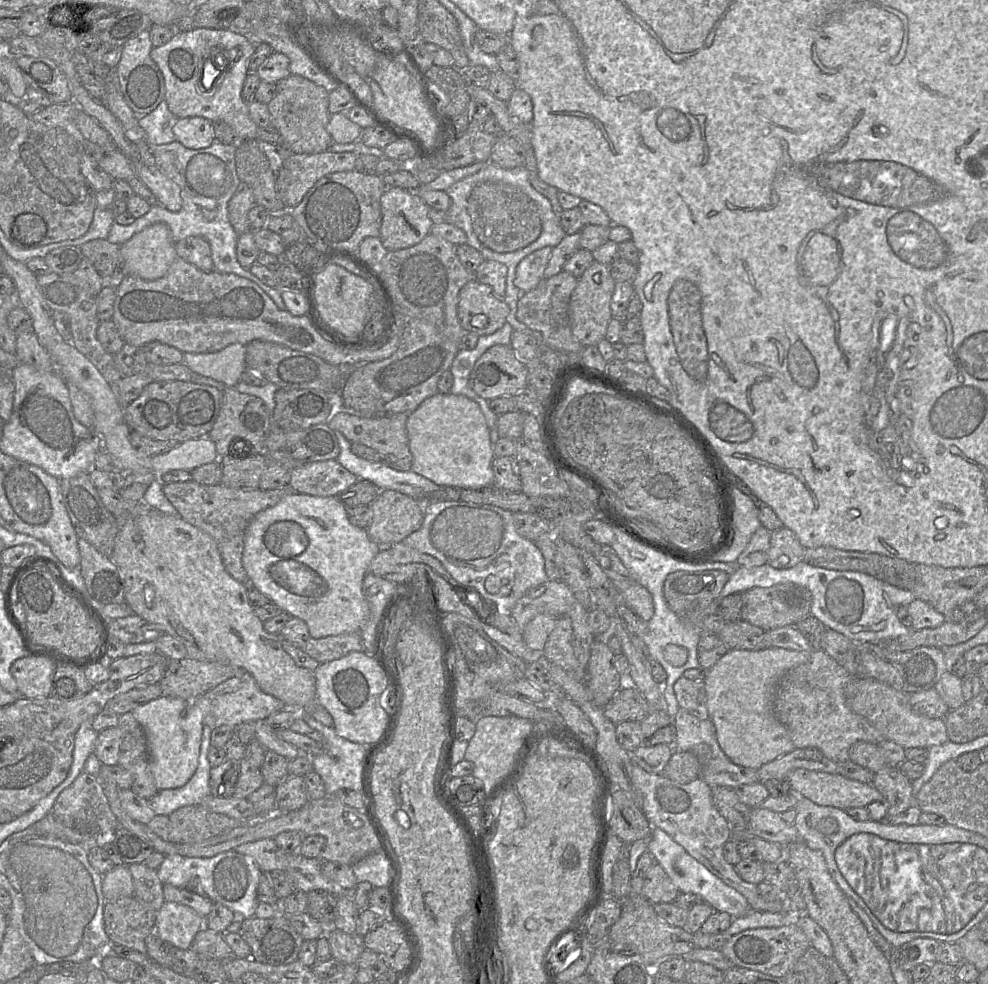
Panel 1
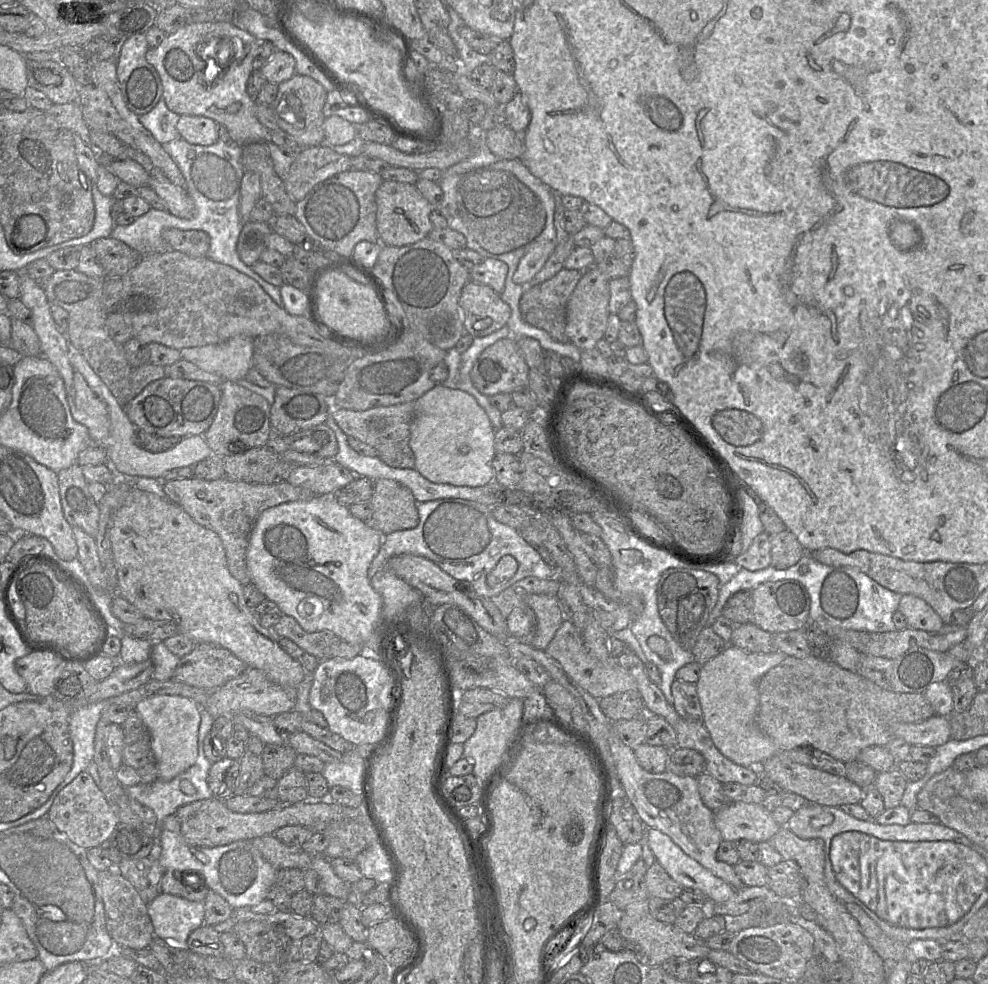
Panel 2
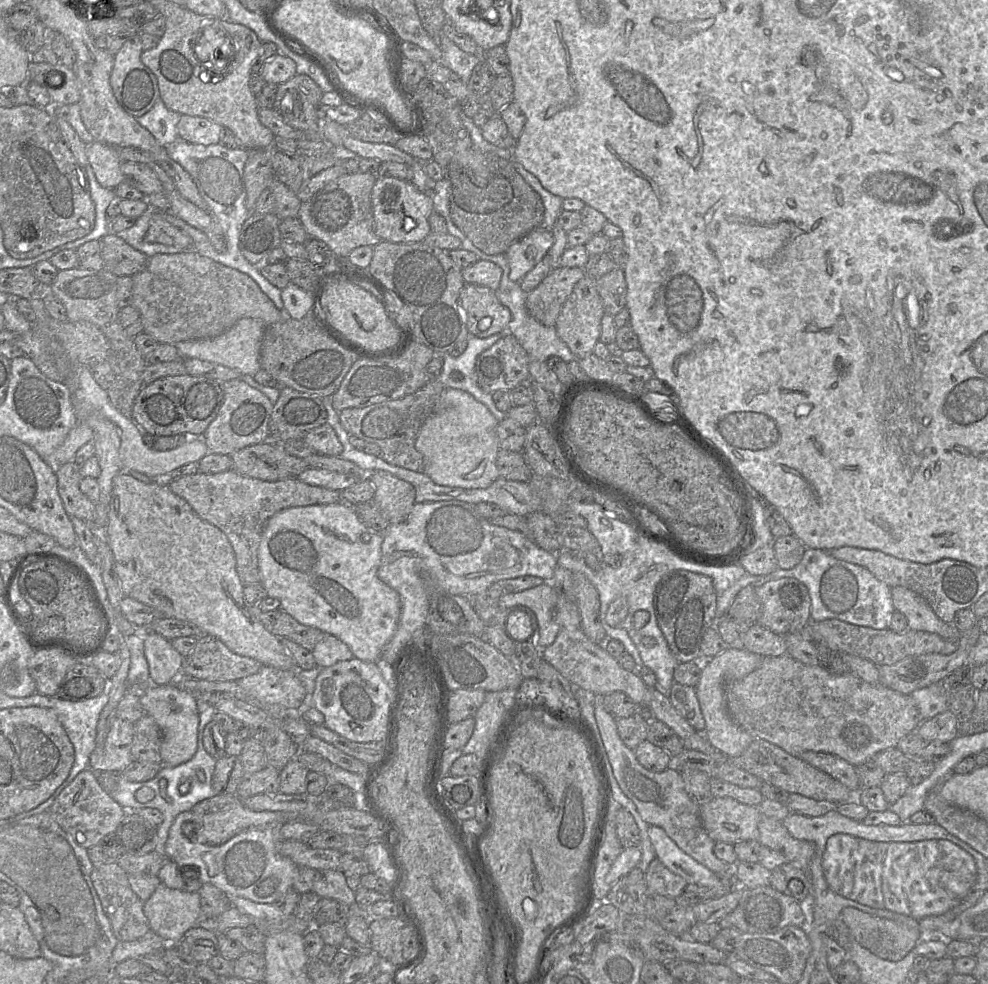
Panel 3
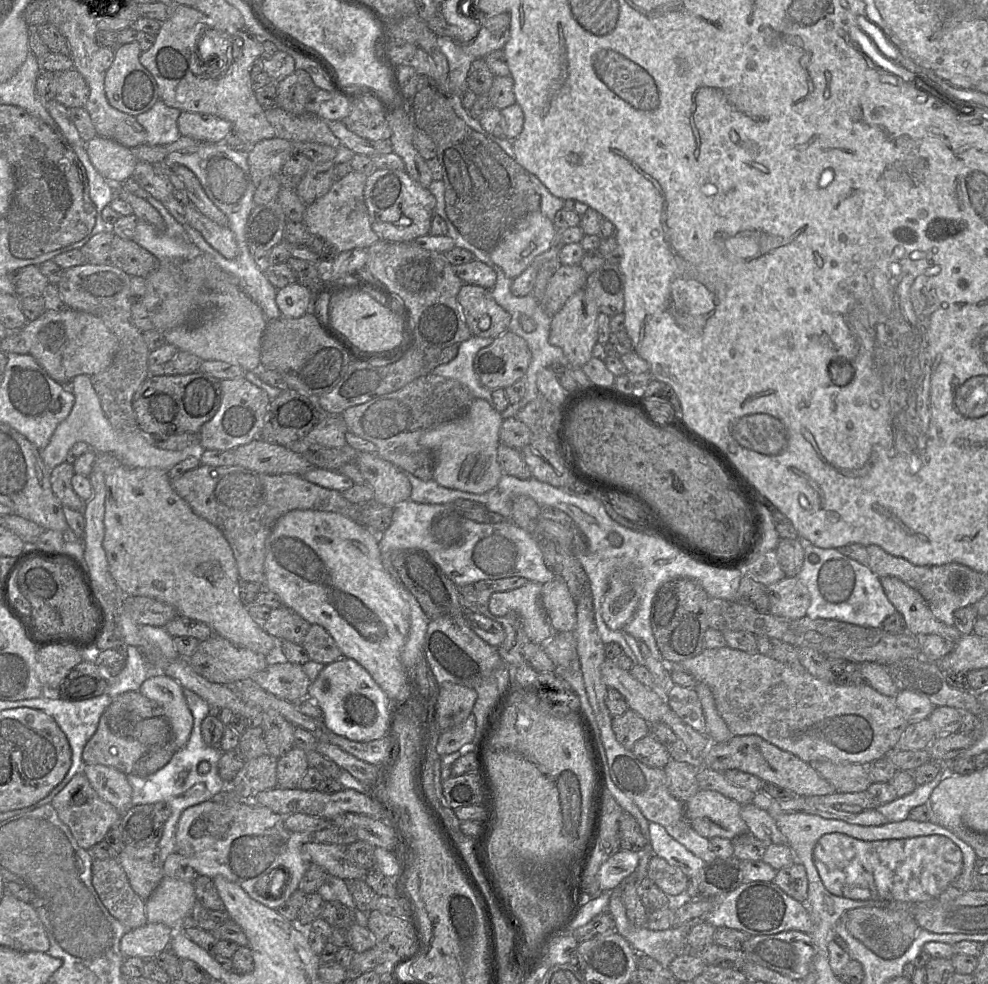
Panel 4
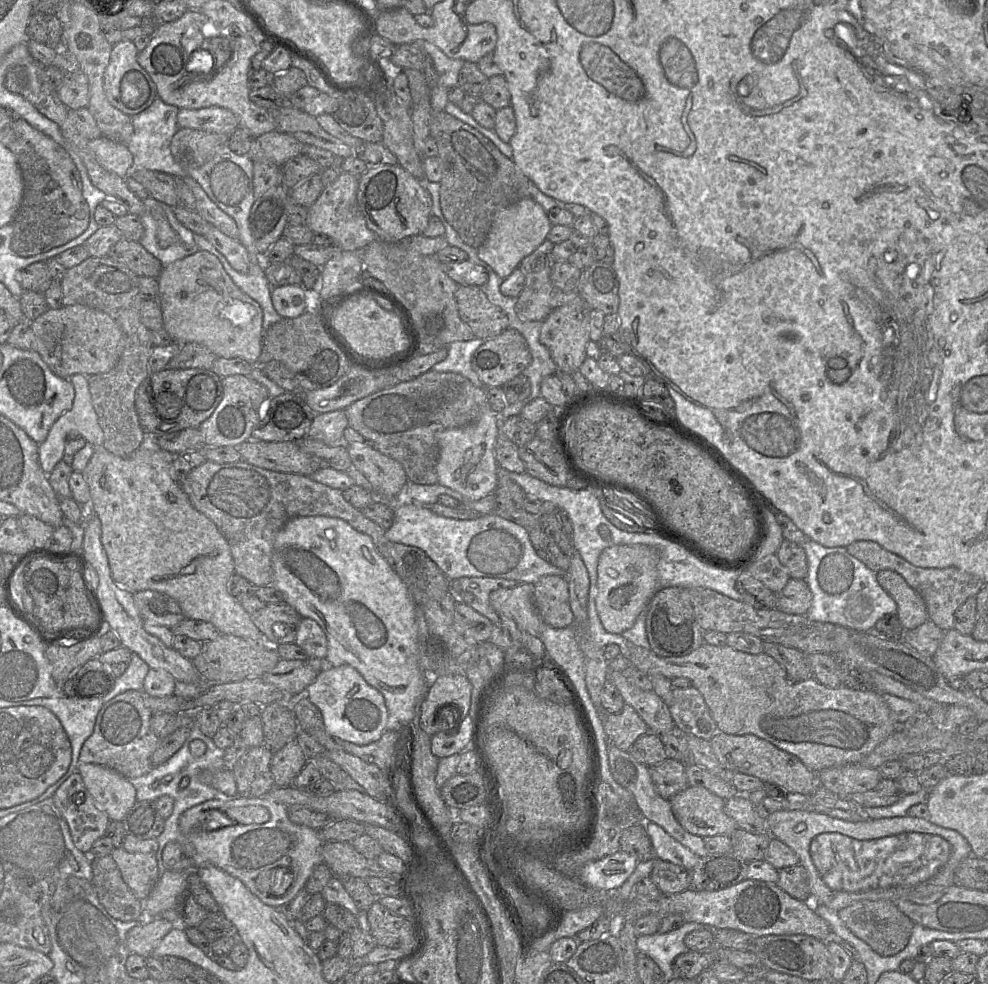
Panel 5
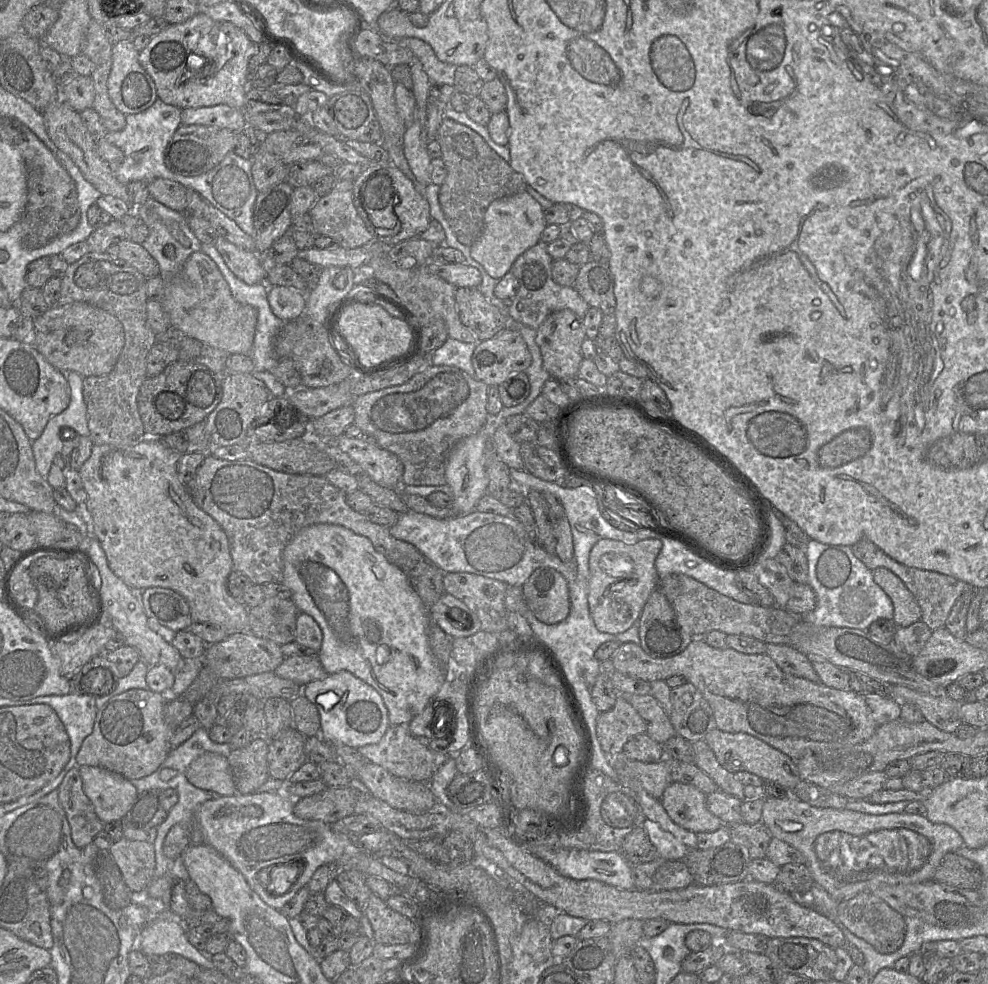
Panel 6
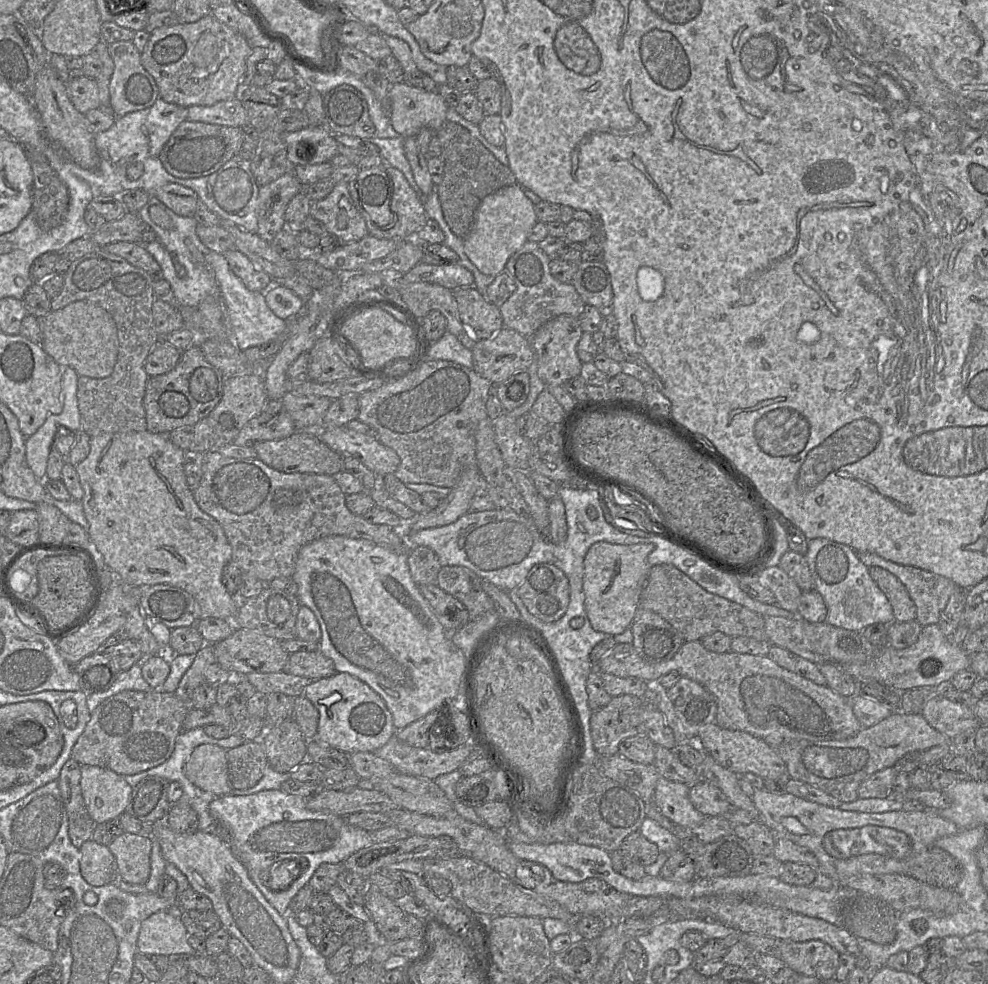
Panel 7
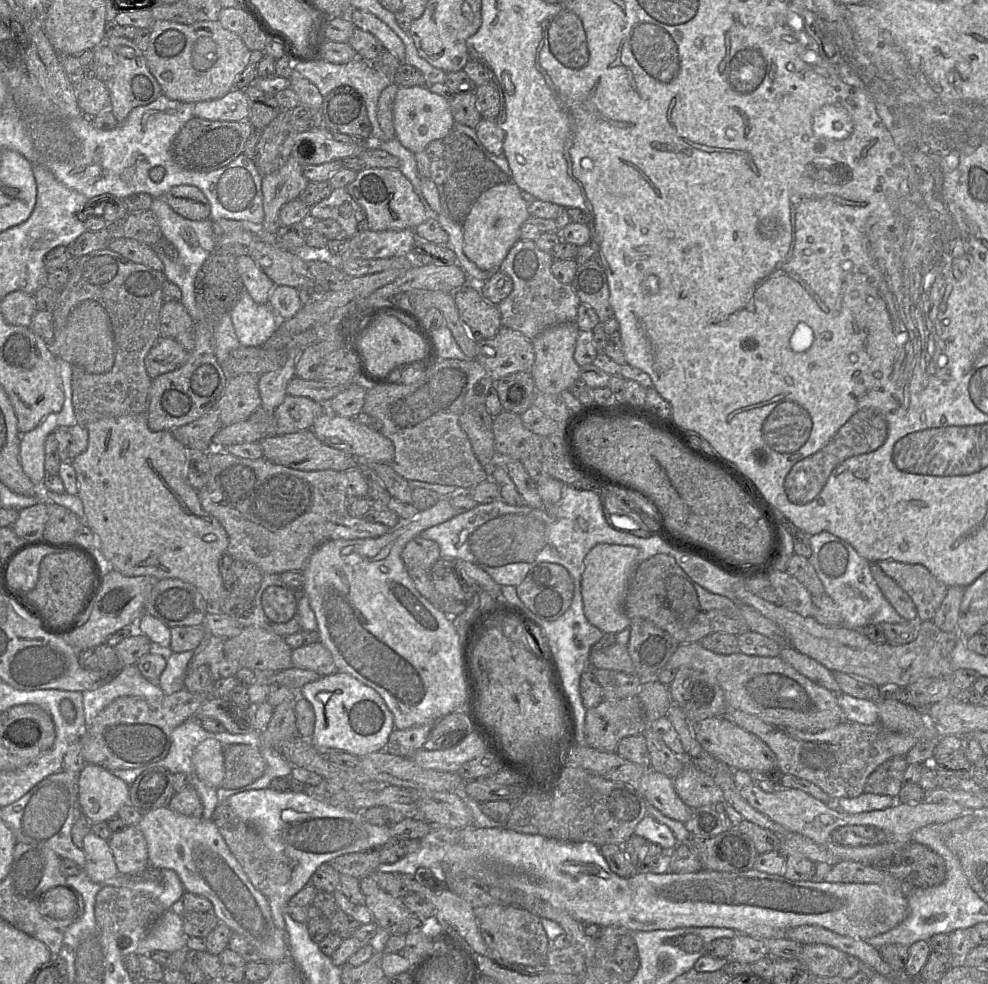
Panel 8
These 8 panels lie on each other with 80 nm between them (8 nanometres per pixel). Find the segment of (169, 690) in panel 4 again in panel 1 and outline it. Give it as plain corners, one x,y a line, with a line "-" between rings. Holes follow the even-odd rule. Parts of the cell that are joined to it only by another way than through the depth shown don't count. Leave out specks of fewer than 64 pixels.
161,696
136,707
132,713
146,736
151,771
158,791
186,785
199,763
204,726
200,709
193,701

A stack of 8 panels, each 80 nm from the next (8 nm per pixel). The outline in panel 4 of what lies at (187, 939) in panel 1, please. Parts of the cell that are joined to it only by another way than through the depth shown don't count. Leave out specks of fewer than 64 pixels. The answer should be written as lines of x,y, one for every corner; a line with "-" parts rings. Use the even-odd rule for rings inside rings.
164,876
145,901
147,921
183,931
183,922
196,904
192,882

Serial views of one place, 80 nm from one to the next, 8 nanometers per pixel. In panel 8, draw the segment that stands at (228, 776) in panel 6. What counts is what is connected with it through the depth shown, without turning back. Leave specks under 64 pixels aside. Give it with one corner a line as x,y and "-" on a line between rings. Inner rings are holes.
217,739
202,741
193,753
194,771
207,786
220,788
225,776
224,745

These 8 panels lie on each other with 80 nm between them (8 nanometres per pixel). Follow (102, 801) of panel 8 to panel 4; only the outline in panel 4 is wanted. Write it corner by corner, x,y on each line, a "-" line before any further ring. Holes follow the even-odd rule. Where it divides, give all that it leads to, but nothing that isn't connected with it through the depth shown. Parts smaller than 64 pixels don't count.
84,764
82,772
97,794
112,804
120,814
132,806
132,787
126,774
101,764

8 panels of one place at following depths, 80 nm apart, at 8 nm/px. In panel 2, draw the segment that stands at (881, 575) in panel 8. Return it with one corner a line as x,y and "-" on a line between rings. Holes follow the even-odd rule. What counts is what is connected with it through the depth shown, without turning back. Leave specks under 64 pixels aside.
911,594
902,595
898,611
906,617
908,628
938,631
944,625
942,618
926,601

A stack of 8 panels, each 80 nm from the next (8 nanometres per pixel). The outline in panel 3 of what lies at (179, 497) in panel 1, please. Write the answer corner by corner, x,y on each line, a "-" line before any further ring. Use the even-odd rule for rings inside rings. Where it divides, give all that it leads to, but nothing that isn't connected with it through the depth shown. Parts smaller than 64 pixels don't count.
233,469
205,474
197,472
168,483
204,521
219,528
228,538
236,557
236,569
244,584
261,583
258,549
267,521
277,512
291,507
328,505
342,502
340,491
312,486
297,478
264,481
238,474

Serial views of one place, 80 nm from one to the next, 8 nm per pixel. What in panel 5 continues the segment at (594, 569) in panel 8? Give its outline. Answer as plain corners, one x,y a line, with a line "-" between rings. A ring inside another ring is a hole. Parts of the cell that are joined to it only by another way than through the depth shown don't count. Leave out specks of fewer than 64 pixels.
613,545
602,551
597,566
596,609
607,632
622,634
633,626
639,614
648,606
652,596
659,590
657,564
657,550
646,545

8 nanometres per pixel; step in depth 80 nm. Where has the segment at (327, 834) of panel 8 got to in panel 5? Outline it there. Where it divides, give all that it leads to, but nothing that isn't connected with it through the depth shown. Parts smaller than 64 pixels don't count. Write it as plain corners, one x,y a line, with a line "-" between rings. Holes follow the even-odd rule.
220,795
218,798
197,804
184,811
179,818
179,827
185,837
191,842
194,848
194,868
201,864
211,864
229,875
239,879
248,890
257,896
264,904
278,908
283,904
292,900
301,890
304,889
313,868
323,862
322,847
325,841
322,839
317,830
307,826
298,825
290,821
288,817
288,807
282,803
276,802
269,796
261,797
231,797
228,795
-
245,806
261,806
269,811
269,820
263,823
241,824
224,815
223,811
234,807
-
274,867
290,867
294,876
293,882
284,895
280,897
273,896
270,893
261,892
256,888
256,879
262,872
270,870

